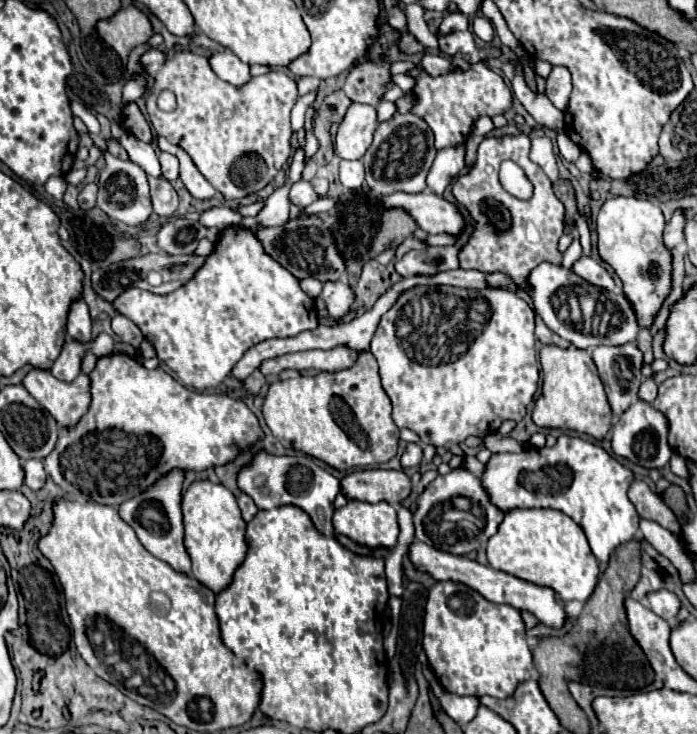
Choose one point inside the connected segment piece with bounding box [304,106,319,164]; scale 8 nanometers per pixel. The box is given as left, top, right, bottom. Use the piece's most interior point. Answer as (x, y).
(311, 147)

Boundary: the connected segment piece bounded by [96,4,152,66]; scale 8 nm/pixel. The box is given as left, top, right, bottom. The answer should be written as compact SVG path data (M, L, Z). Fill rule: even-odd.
M132 4L120 8L112 18L100 20L96 30L98 36L120 54L124 66L128 62L130 50L138 44L146 44L152 36L152 26L148 18Z

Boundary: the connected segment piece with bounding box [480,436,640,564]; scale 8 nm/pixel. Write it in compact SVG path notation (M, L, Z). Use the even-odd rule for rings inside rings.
M560 436L554 448L530 448L518 454L492 454L480 474L490 502L502 512L516 508L552 508L568 514L586 534L594 556L606 564L620 545L633 540L640 517L626 492L632 472L600 446Z

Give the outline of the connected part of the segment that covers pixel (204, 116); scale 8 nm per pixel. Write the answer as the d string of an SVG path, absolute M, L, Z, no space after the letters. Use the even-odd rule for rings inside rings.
M150 48L140 58L144 72L152 78L152 90L146 96L146 108L150 114L150 124L156 134L162 134L170 144L180 146L196 164L196 168L202 172L202 176L224 194L226 200L242 198L252 192L262 190L272 178L278 174L278 170L288 162L290 158L290 110L298 100L296 92L296 80L290 78L286 72L270 70L264 76L252 78L244 88L236 88L224 80L220 80L214 70L210 68L208 58L192 54L192 52L178 52L176 56L168 58L164 52ZM162 90L172 90L178 98L178 106L174 112L160 112L156 106L156 96Z

